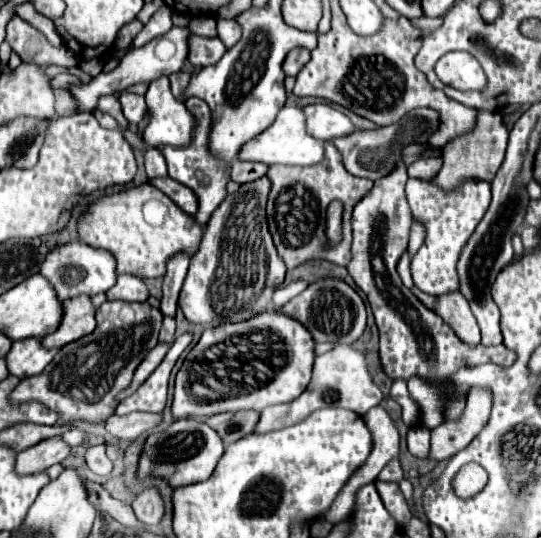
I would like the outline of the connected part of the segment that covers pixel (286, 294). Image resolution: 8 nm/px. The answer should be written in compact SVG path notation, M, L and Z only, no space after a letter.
M294 282L294 284L290 284L290 286L286 286L286 288L278 288L276 292L274 292L274 304L276 306L282 306L282 304L286 304L288 300L292 300L296 294L300 294L304 290L304 284L300 284L300 282Z

